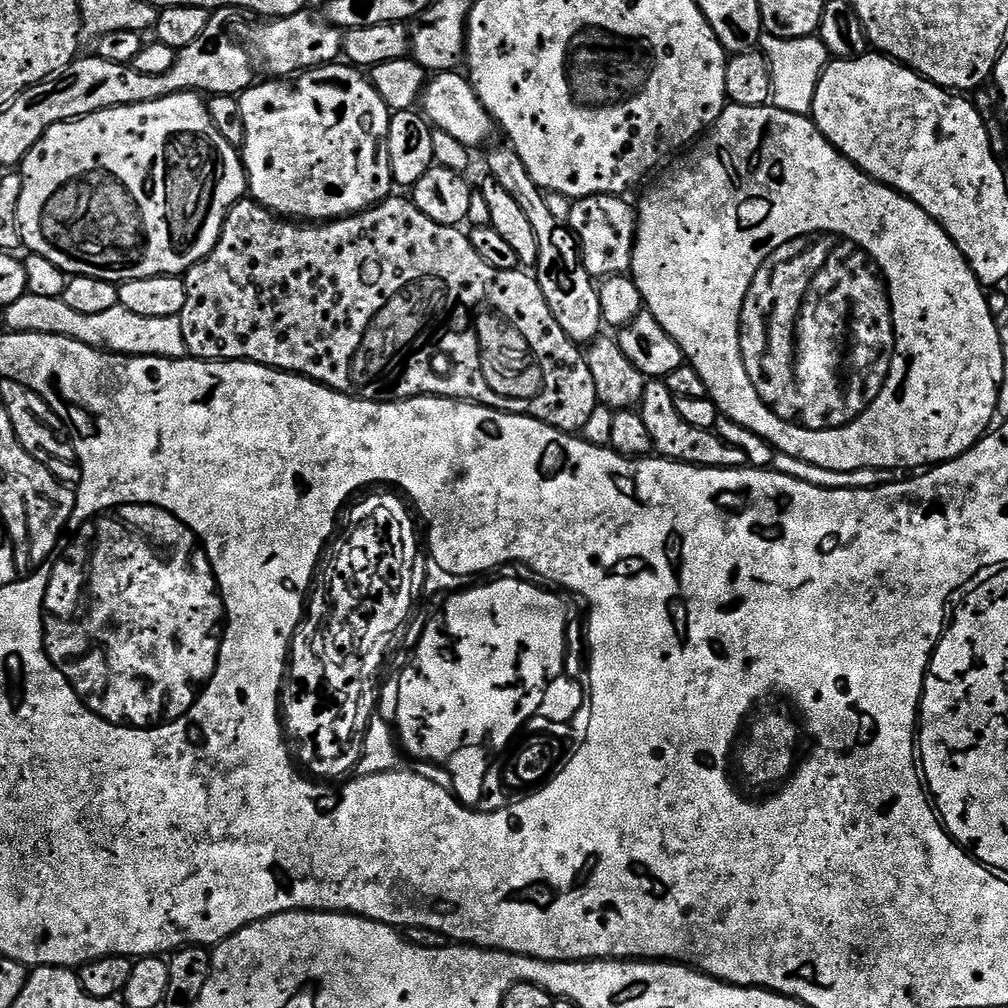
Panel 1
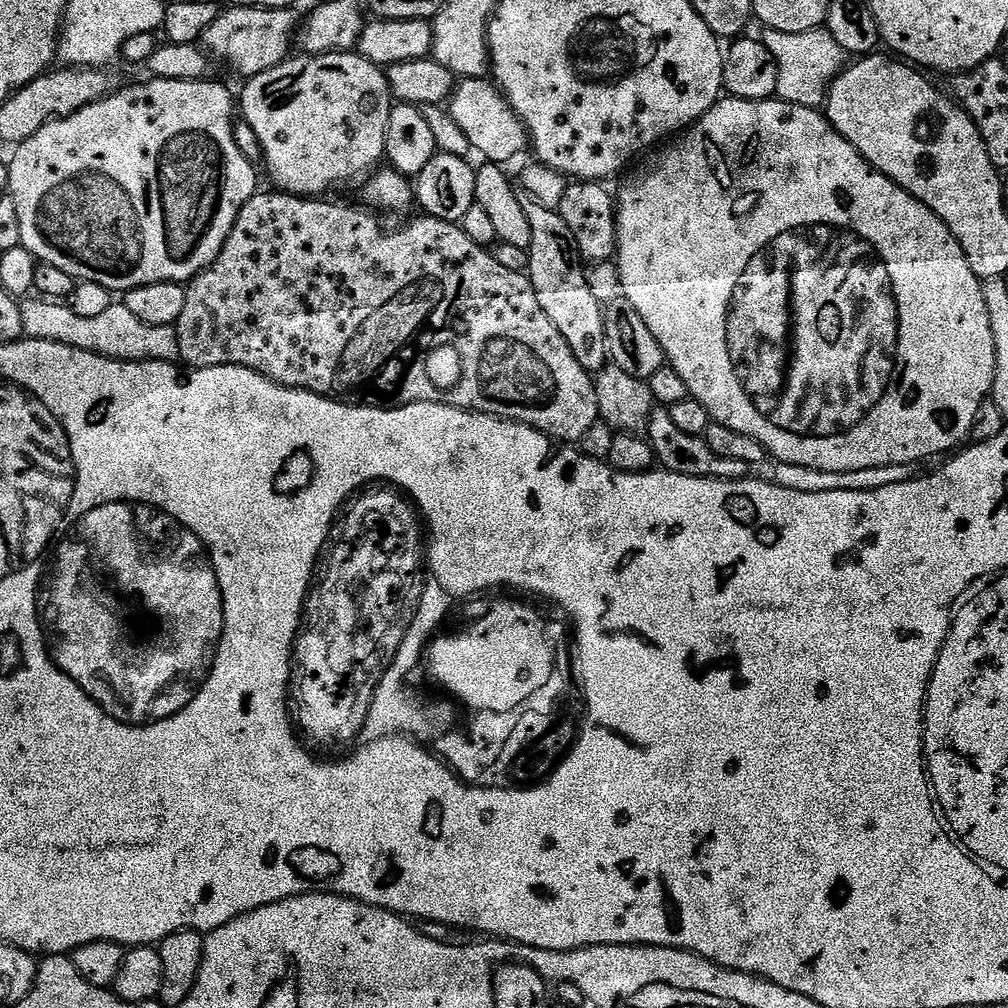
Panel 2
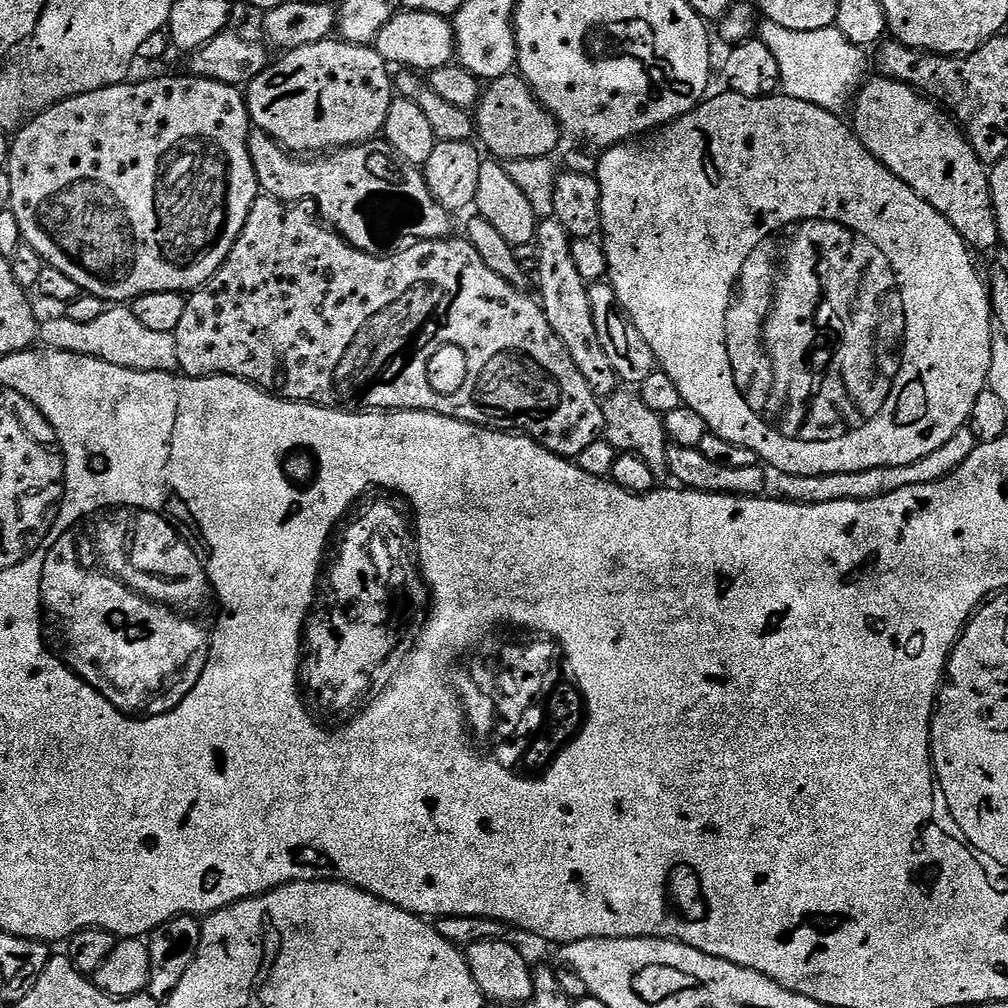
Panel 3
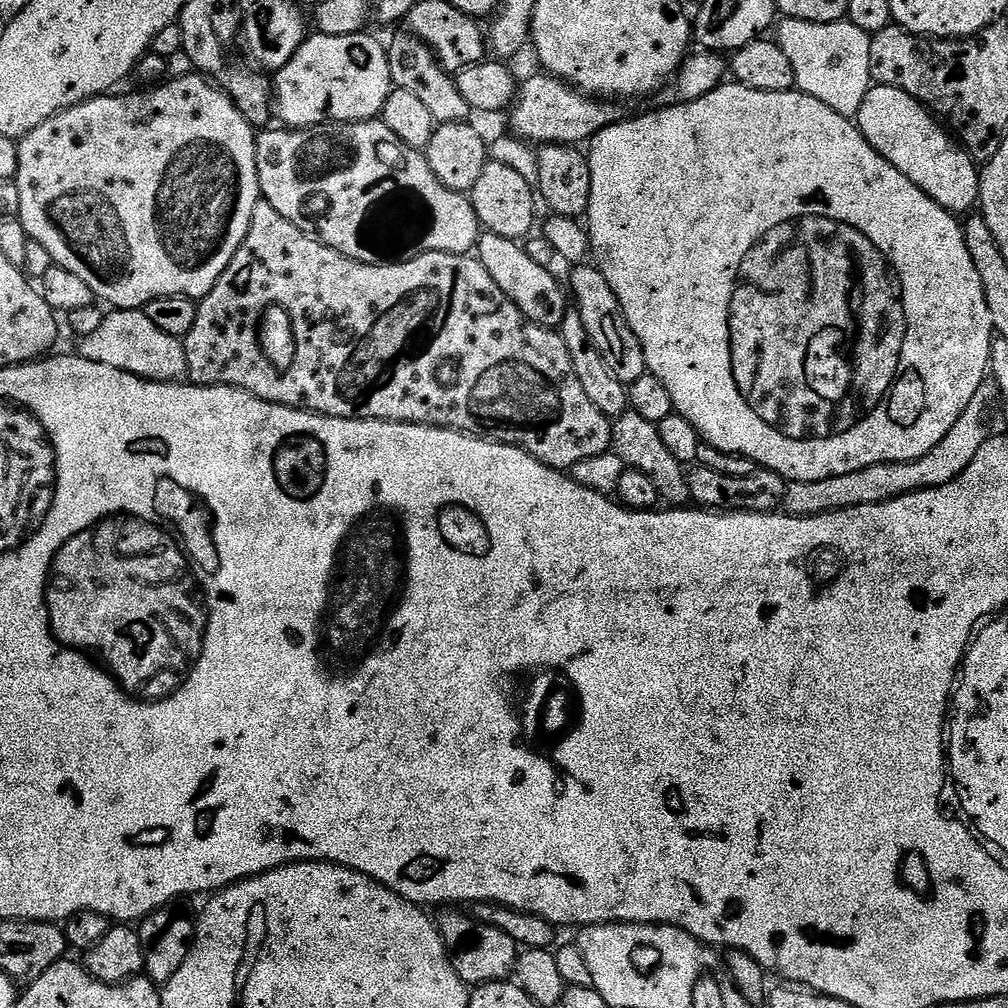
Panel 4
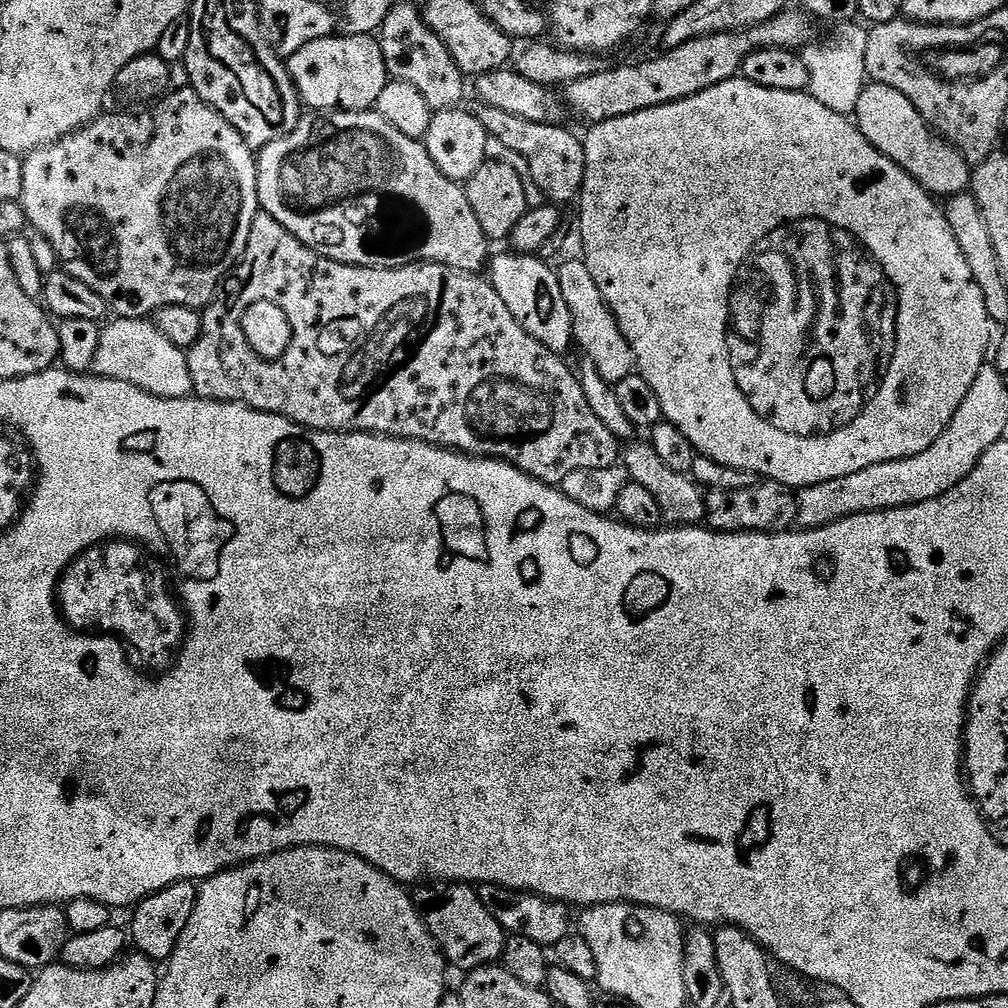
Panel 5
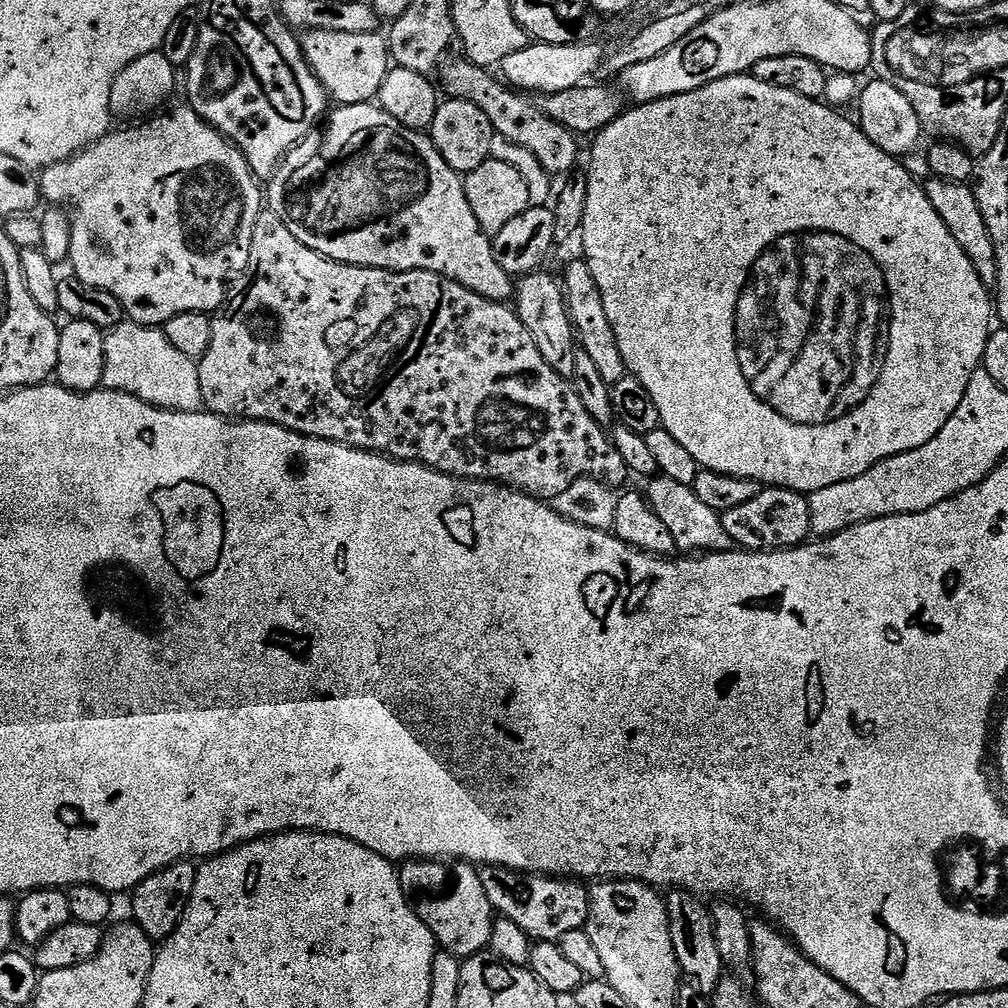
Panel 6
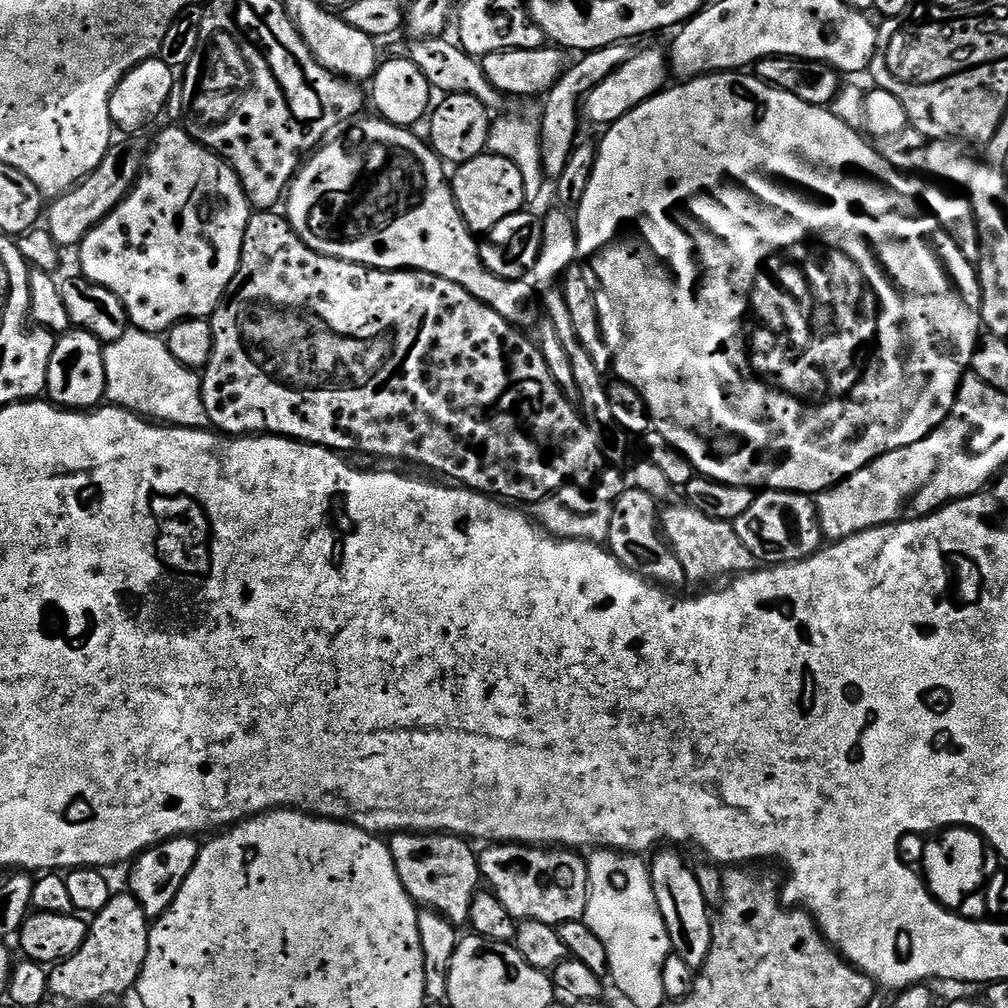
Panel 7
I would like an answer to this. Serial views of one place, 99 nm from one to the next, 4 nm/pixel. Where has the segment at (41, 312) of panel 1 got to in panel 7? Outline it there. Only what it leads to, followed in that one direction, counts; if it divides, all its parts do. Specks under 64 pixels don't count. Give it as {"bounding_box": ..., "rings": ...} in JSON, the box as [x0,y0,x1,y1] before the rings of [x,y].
{"bounding_box":[104,330,208,428],"rings":[[[129,330],[104,350],[106,390],[109,405],[125,408],[153,422],[173,428],[208,428],[206,406],[202,402],[199,371],[182,366],[159,335]]]}

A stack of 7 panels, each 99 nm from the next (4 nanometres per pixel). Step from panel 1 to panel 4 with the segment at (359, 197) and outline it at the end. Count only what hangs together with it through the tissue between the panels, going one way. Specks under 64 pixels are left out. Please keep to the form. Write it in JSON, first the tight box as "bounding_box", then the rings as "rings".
{"bounding_box":[274,32,392,128],"rings":[[[364,32],[352,36],[309,35],[304,45],[274,76],[274,112],[281,125],[293,128],[313,128],[319,124],[353,124],[359,120],[375,120],[384,111],[386,98],[392,92],[392,79],[385,45]]]}

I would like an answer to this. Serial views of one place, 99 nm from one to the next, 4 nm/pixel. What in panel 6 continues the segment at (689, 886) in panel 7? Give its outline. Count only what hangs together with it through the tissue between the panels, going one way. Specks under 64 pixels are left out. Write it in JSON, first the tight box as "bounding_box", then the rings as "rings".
{"bounding_box":[664,890,726,997],"rings":[[[679,890],[669,891],[664,905],[668,911],[670,938],[676,955],[677,969],[683,975],[684,972],[688,975],[685,977],[699,992],[706,997],[711,997],[717,986],[725,979],[726,969],[722,962],[722,954],[718,954],[709,905],[699,895]]]}

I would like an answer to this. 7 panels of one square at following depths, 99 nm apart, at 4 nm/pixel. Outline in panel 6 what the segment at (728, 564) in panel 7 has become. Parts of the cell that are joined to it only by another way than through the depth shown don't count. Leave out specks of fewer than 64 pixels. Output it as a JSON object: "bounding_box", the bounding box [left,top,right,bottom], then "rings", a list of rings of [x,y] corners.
{"bounding_box":[647,474,733,554],"rings":[[[656,474],[647,481],[648,504],[662,518],[666,530],[670,530],[677,549],[684,554],[703,554],[706,552],[726,552],[733,547],[730,534],[726,534],[721,513],[710,510],[710,506],[698,502],[698,494],[694,494],[691,484],[674,482],[674,478]]]}

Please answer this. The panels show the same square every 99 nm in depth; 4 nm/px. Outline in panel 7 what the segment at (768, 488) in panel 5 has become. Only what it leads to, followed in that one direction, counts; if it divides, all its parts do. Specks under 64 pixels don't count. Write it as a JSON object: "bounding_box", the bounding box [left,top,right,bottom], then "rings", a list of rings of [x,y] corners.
{"bounding_box":[734,491,822,566],"rings":[[[761,491],[743,512],[742,518],[735,520],[734,527],[752,557],[768,566],[805,560],[822,547],[816,501],[803,492]]]}

